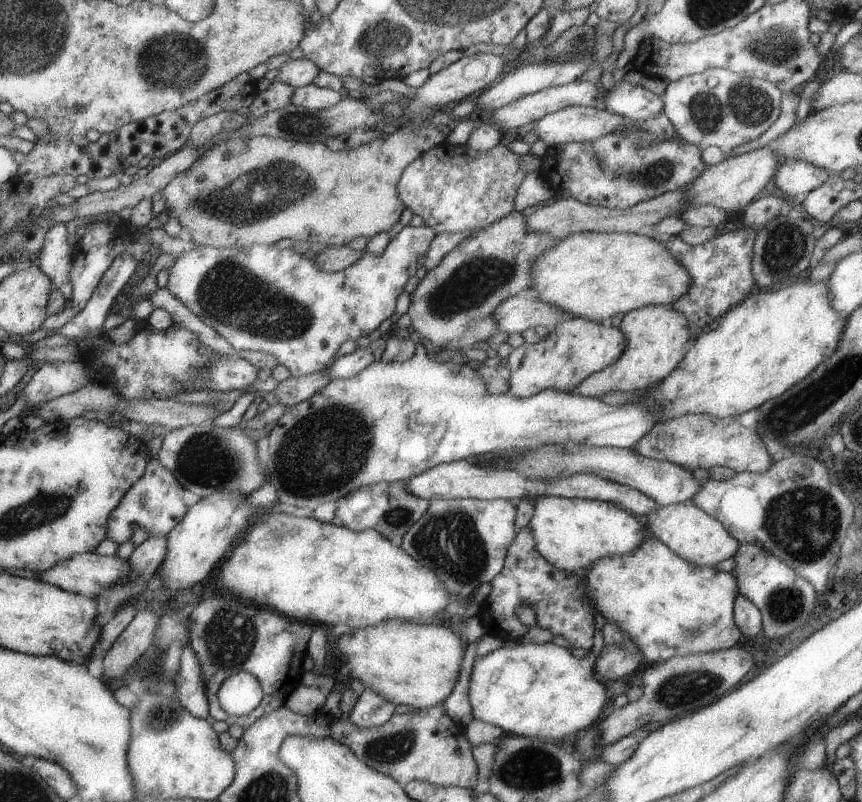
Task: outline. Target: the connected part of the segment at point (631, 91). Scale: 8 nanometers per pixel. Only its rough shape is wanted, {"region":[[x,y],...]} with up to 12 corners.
{"region":[[622,80],[604,91],[606,109],[632,121],[663,112],[664,102]]}

